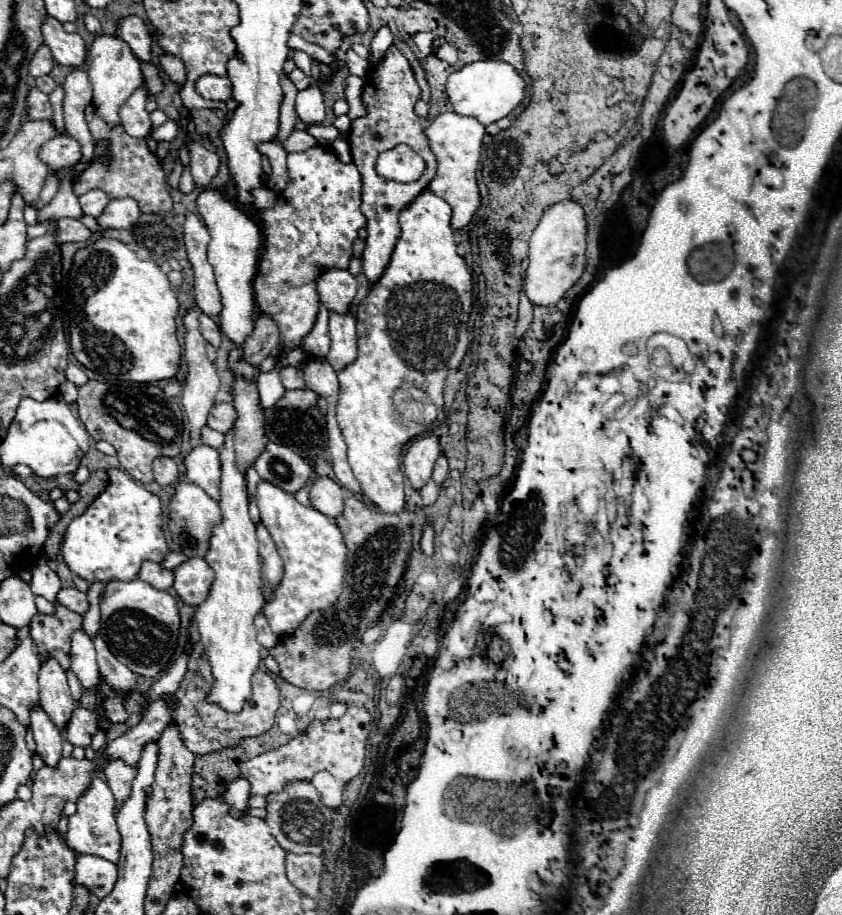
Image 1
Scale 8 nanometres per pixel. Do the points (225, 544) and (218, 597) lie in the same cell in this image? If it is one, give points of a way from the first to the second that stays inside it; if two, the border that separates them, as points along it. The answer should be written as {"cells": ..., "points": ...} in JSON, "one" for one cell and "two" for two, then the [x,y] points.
{"cells":"one","points":[[224,571]]}

